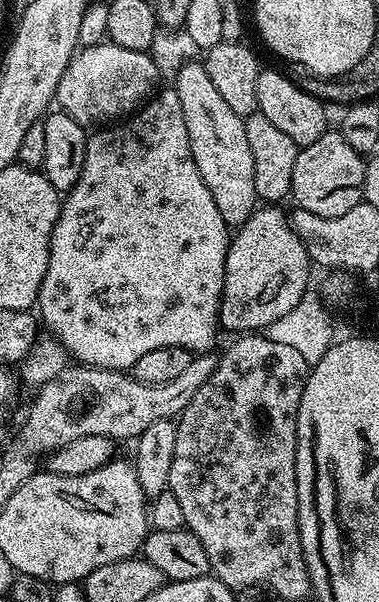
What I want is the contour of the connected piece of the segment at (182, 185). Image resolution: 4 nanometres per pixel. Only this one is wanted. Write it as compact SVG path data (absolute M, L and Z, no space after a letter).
M166 87L160 93L151 96L141 108L125 119L95 128L98 130L95 133L93 130L87 136L84 171L80 171L76 187L72 187L65 194L62 210L52 231L48 271L44 271L44 283L40 283L36 313L41 324L51 329L47 330L54 340L62 344L73 360L74 357L78 360L75 362L86 367L130 371L133 370L136 359L148 355L148 351L156 351L156 347L184 347L191 355L197 355L213 350L214 336L220 333L218 301L222 298L224 263L232 233L224 223L224 215L220 215L220 210L216 208L212 191L208 191L208 187L204 187L204 179L200 179L200 171L196 167L196 159L192 155L188 139L188 127L184 127L184 107L180 107L180 95L176 95L173 87Z

